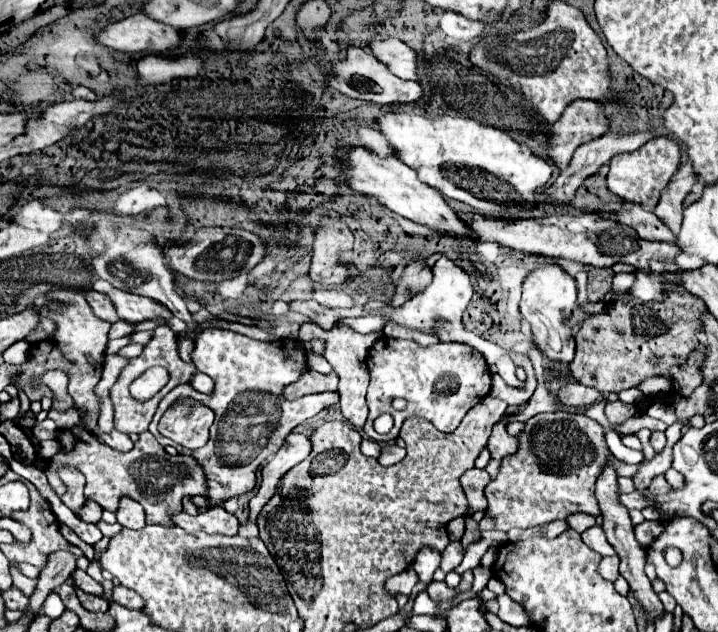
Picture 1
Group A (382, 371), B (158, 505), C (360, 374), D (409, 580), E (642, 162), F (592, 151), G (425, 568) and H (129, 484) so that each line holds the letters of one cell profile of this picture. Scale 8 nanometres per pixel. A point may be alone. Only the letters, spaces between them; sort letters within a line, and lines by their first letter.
A
B H
C
D
E
F
G

